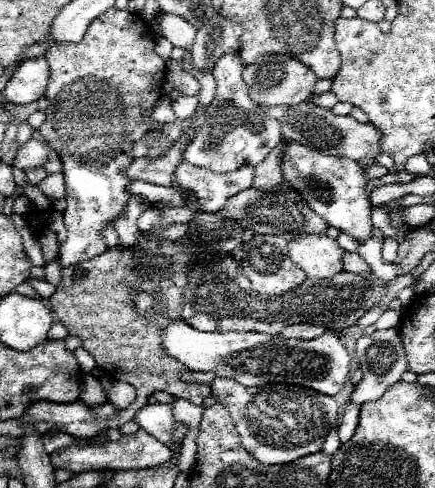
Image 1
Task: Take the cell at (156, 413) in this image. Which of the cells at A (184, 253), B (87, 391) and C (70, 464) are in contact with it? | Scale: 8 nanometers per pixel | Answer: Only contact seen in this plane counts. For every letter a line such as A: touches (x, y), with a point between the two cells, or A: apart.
A: touches (139, 409)
B: apart
C: touches (158, 439)

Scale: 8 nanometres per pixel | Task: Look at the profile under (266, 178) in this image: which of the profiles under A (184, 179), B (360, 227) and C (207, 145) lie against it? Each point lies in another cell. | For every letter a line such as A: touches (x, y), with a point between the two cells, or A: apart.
A: touches (253, 176)
B: touches (282, 159)
C: touches (268, 153)

